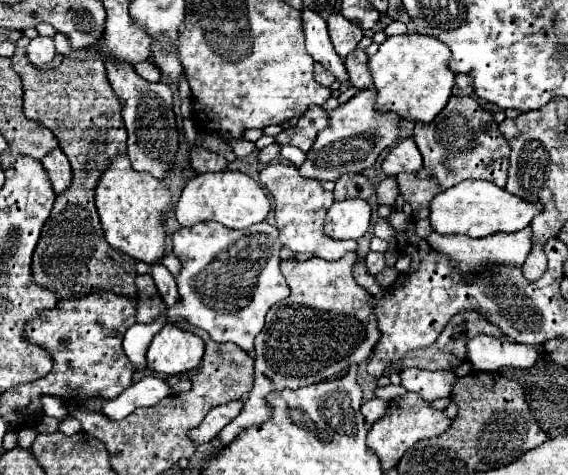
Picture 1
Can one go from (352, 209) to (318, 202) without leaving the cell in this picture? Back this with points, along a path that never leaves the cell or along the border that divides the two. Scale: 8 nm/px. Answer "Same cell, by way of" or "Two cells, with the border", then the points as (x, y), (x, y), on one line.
Two cells, with the border (336, 201), (328, 209), (323, 224), (323, 234), (325, 234), (325, 236), (334, 238), (335, 240), (357, 241)

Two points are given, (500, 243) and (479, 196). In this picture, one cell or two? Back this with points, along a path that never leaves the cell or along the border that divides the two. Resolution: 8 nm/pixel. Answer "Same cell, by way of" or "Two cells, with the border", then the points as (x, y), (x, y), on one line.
Two cells, with the border (434, 231), (440, 235), (460, 234), (470, 236), (471, 238), (484, 238), (496, 233), (512, 234), (520, 232), (531, 225)

